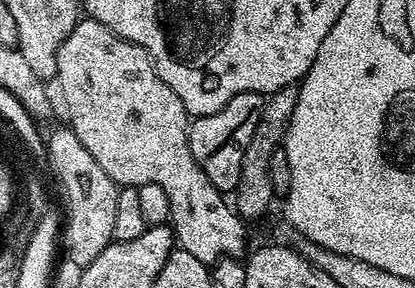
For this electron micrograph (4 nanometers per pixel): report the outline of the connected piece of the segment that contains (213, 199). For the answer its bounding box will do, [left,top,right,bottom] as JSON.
[55,18,245,266]

